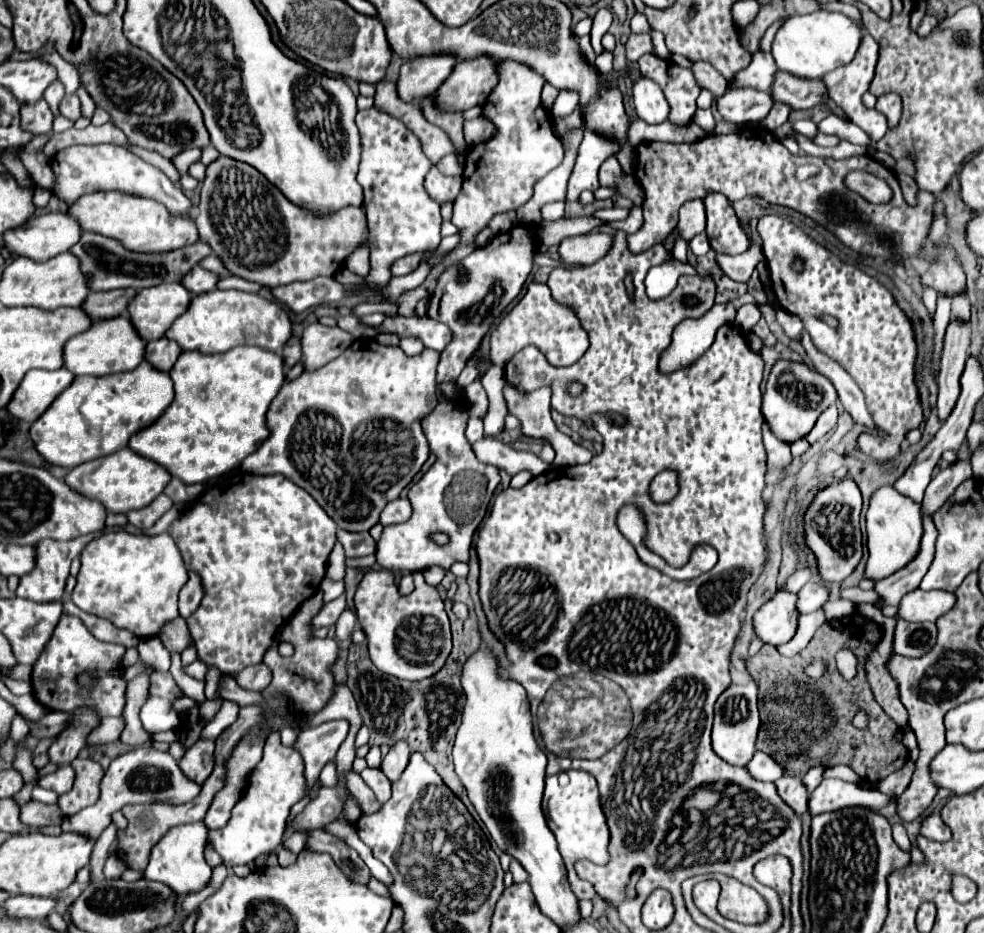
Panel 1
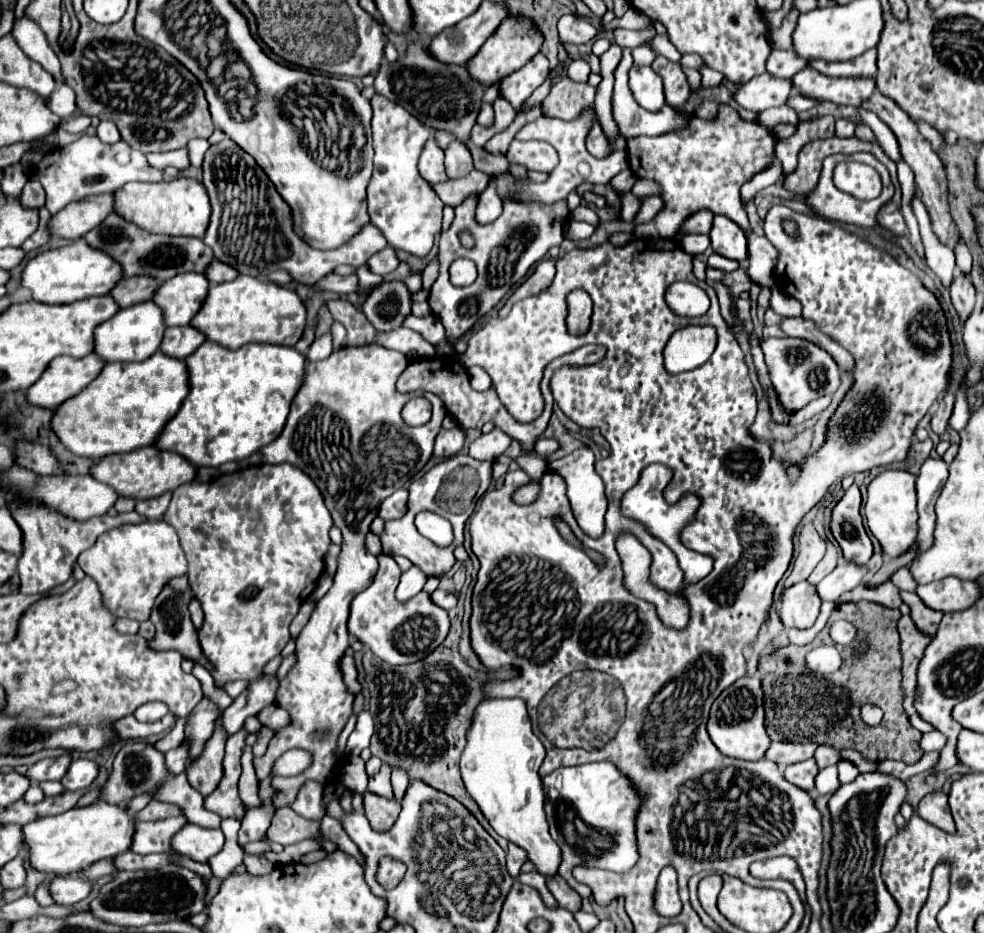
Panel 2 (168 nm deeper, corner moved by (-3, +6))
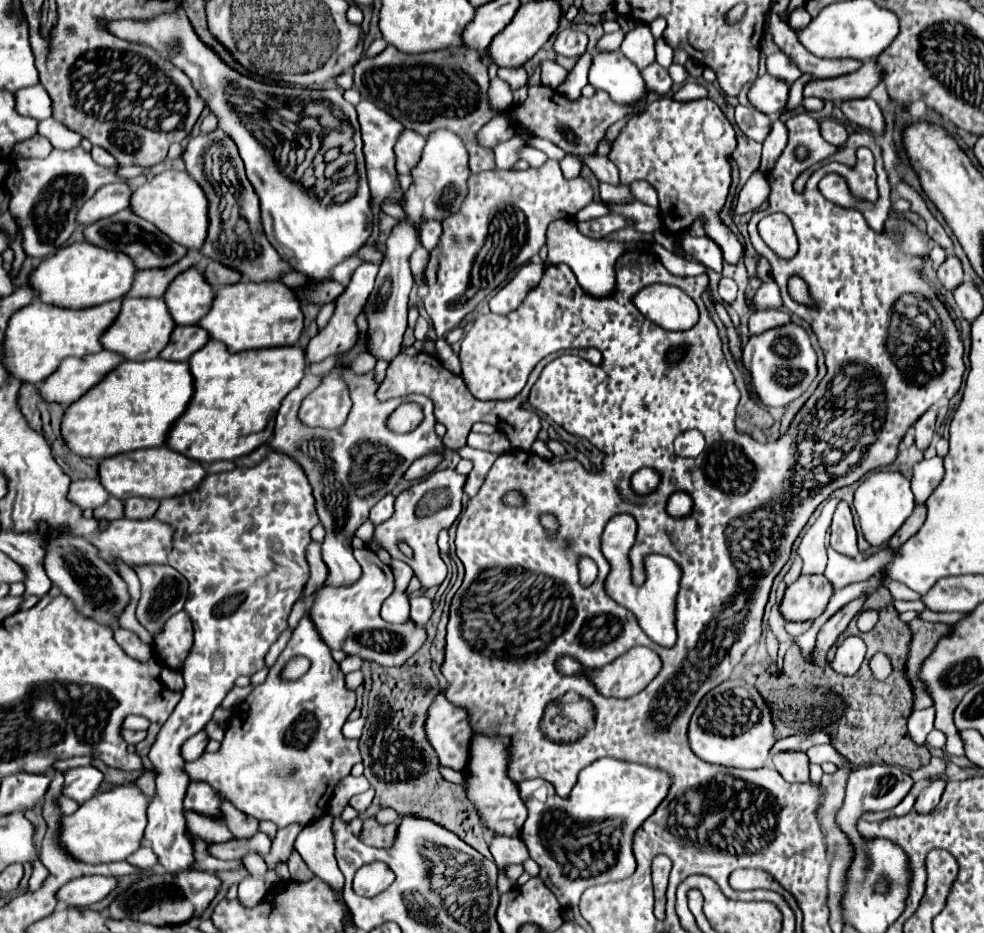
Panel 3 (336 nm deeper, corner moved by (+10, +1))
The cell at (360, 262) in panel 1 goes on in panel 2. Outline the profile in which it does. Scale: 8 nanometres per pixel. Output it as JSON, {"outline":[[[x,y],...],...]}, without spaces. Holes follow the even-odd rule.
{"outline":[[[367,264],[360,266],[356,271],[358,277],[358,294],[368,295],[371,288],[380,284],[383,281],[381,276],[373,274]]]}

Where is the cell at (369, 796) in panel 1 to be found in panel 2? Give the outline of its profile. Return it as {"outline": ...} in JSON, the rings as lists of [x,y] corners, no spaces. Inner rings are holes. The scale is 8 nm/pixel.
{"outline":[[[371,792],[365,794],[363,804],[365,804],[365,816],[373,826],[373,830],[377,832],[391,830],[393,822],[397,820],[397,814],[401,812],[401,804],[397,800],[387,800]]]}

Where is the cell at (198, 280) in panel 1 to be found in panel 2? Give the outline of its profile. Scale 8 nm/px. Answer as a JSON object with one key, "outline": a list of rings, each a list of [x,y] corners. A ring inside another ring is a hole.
{"outline":[[[213,260],[205,272],[207,280],[211,284],[221,284],[221,282],[229,282],[229,280],[235,280],[239,276],[237,270],[233,270],[233,266],[225,264],[225,262],[219,262],[219,260]]]}

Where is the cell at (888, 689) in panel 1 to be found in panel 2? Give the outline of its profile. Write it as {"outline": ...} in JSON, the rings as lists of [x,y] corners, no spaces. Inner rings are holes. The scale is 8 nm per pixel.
{"outline":[[[902,615],[897,623],[897,629],[901,640],[901,654],[903,654],[903,690],[905,690],[905,702],[903,707],[908,715],[916,713],[914,707],[917,688],[917,666],[921,662],[921,654],[925,652],[925,646],[933,640],[929,634],[921,634],[913,626],[913,620],[909,615]]]}

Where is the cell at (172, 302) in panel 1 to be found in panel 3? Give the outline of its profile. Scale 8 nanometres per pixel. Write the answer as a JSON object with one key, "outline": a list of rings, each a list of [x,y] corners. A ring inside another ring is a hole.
{"outline":[[[190,267],[168,285],[162,299],[176,325],[196,325],[206,315],[212,295],[214,289],[204,281],[202,273]]]}

